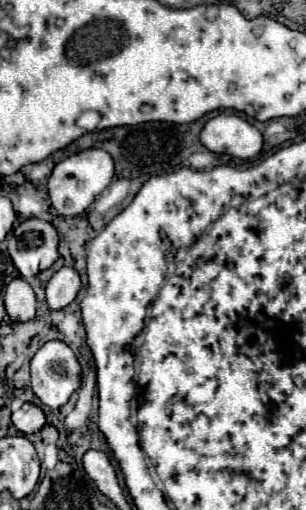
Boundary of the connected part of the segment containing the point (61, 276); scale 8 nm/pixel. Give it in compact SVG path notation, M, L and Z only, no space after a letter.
M61 267L47 283L45 293L47 293L47 305L51 309L63 309L67 307L75 297L77 291L81 289L81 279L73 267Z

